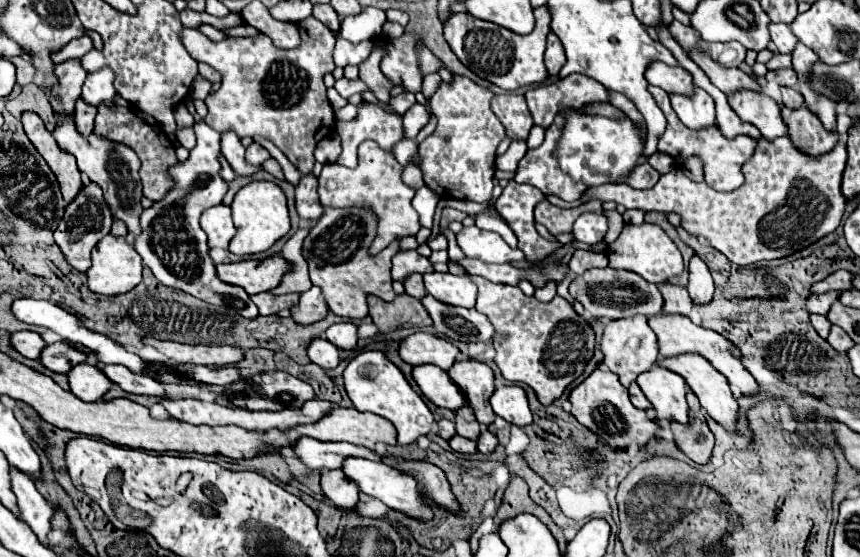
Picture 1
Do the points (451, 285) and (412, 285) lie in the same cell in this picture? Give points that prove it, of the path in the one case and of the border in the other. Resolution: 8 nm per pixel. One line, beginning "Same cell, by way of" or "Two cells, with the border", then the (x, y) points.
Two cells, with the border (423, 275), (426, 293)

